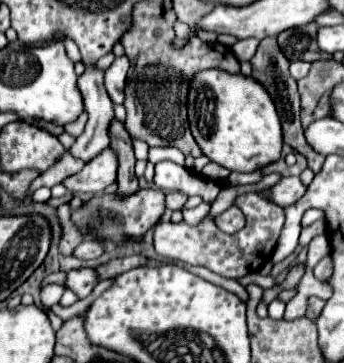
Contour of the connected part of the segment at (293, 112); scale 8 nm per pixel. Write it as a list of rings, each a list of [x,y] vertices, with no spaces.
[[[268,36],[268,38],[262,38],[260,44],[258,44],[258,50],[256,54],[252,56],[250,60],[252,64],[252,78],[256,82],[260,82],[266,92],[272,96],[274,104],[276,104],[276,110],[278,110],[278,116],[280,116],[280,122],[282,122],[282,132],[284,132],[284,142],[288,146],[292,146],[298,154],[306,156],[308,160],[308,168],[318,174],[322,164],[324,164],[324,156],[322,154],[314,154],[314,150],[310,150],[310,146],[306,146],[306,138],[304,138],[304,128],[300,121],[300,96],[298,90],[296,90],[296,80],[290,76],[288,72],[288,58],[282,54],[278,42],[276,42],[276,36]]]

